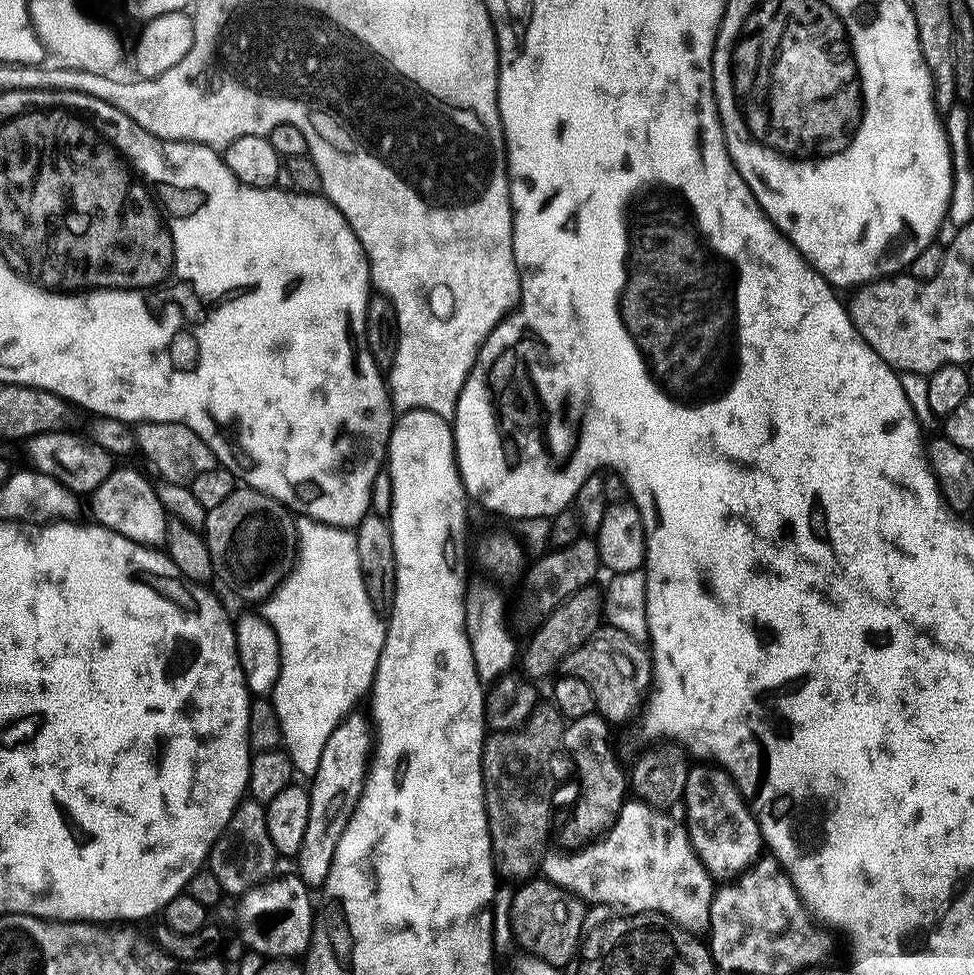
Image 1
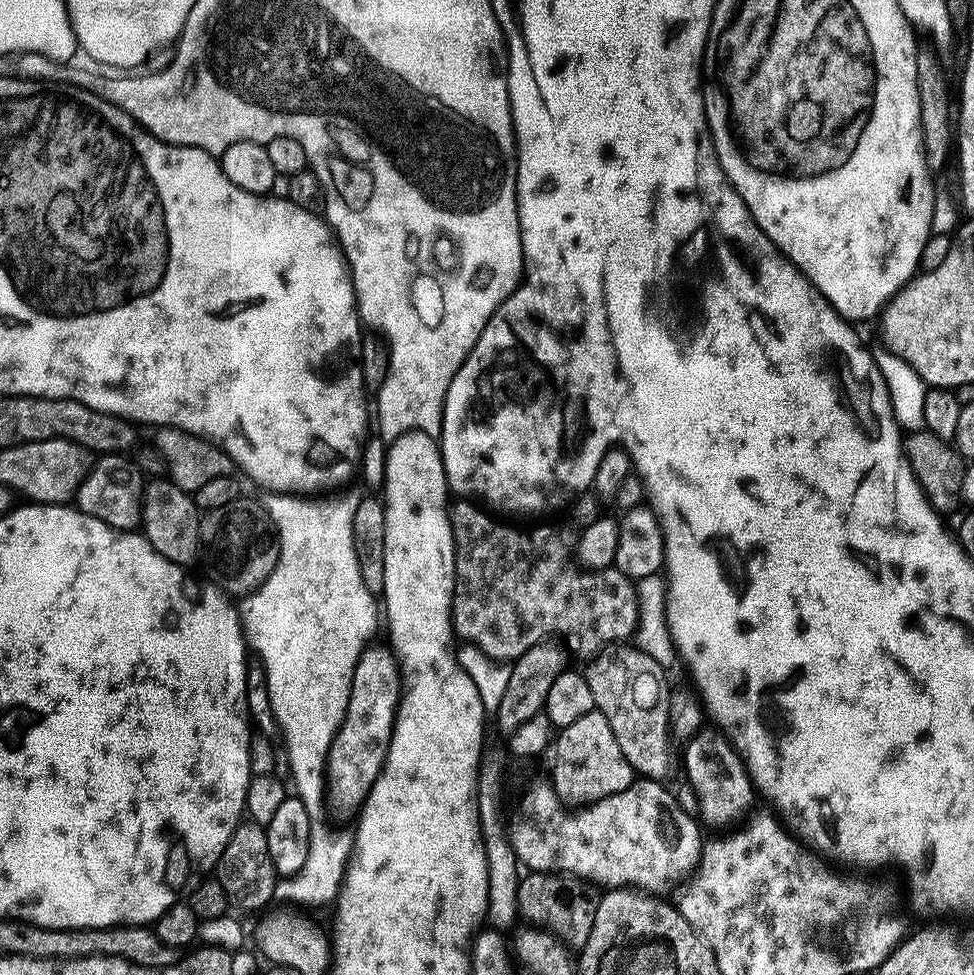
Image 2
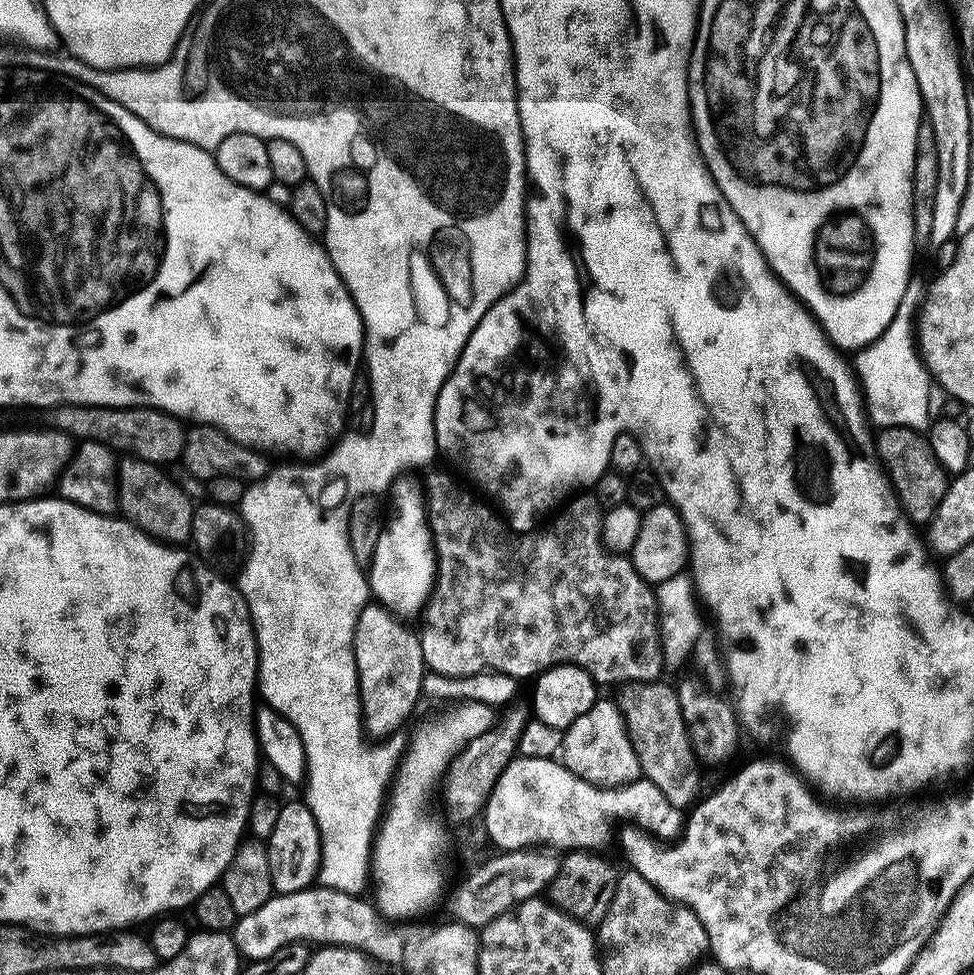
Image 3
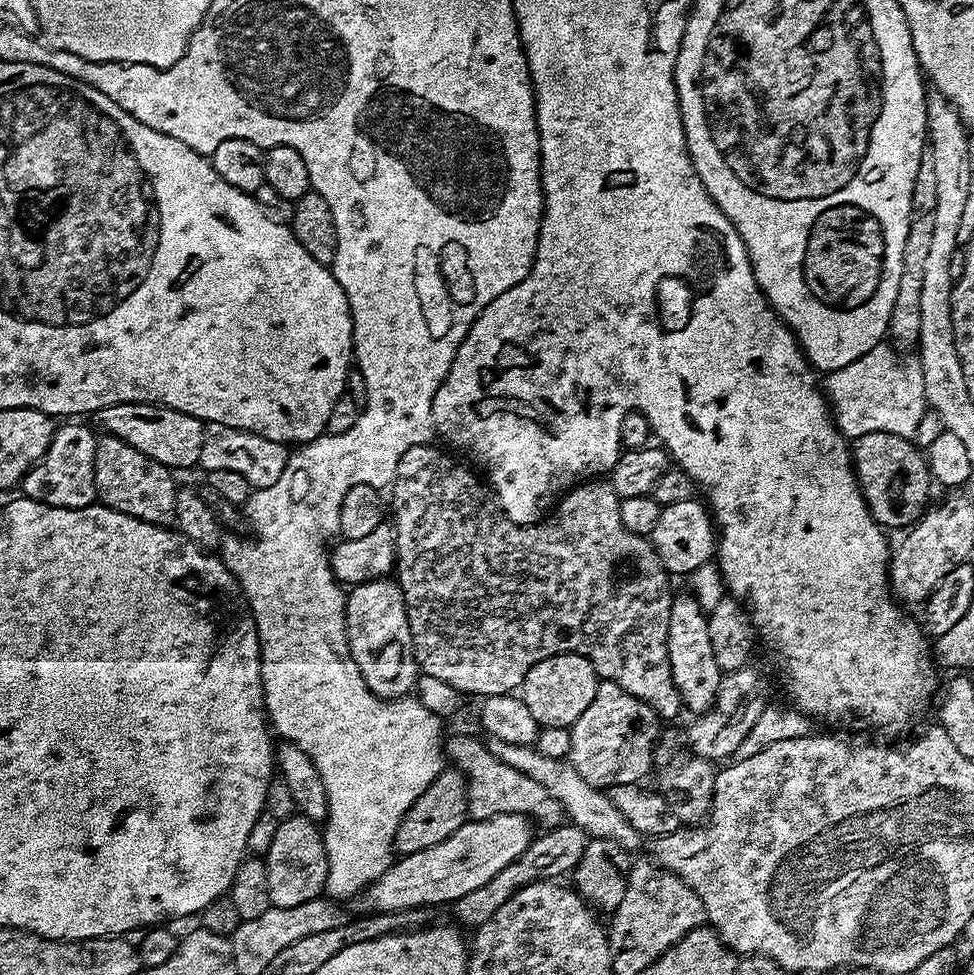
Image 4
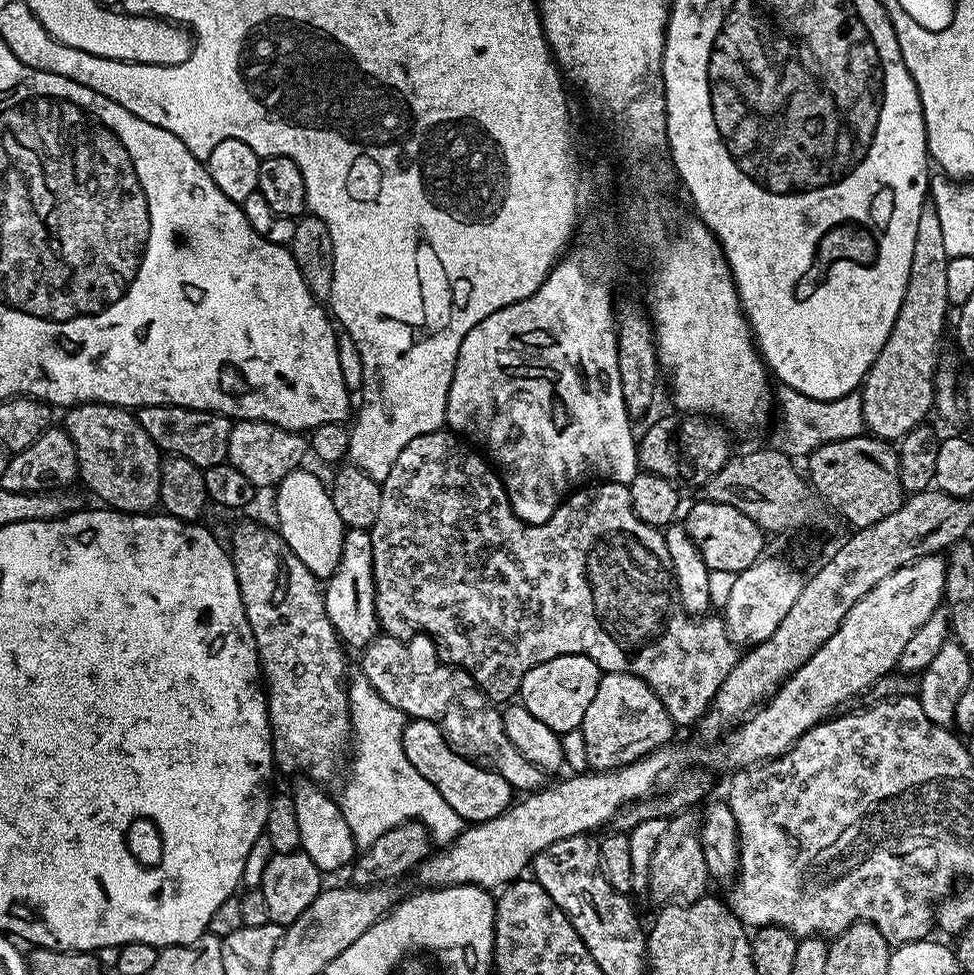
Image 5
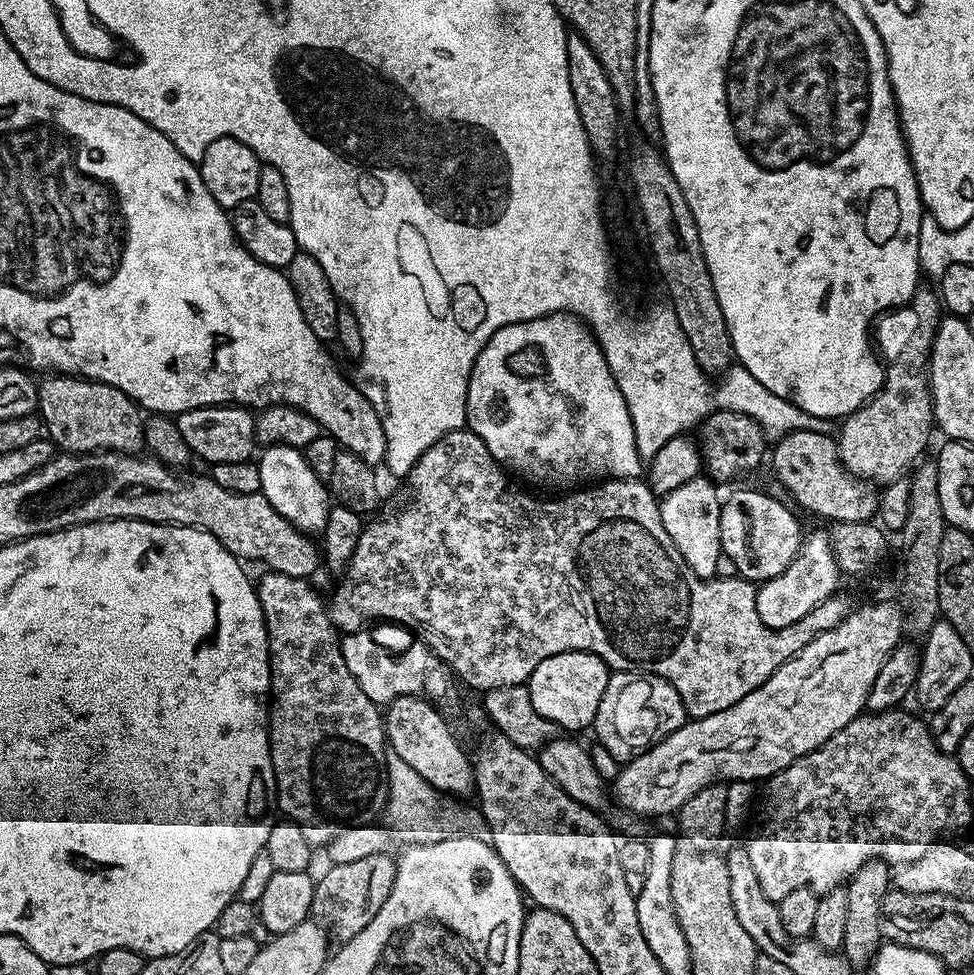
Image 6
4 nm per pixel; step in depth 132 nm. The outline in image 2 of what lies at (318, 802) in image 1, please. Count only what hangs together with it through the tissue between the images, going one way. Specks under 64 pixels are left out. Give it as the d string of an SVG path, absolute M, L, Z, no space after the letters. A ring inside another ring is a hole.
M388 646L369 647L354 670L348 705L328 751L326 808L330 814L332 811L334 819L351 821L364 807L368 792L380 777L384 759L388 757L388 744L396 724L401 691L402 681L396 653Z

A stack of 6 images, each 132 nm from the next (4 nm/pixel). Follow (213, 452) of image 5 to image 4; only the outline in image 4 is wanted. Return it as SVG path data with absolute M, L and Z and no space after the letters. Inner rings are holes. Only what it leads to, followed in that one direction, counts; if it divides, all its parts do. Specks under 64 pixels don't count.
M115 404L94 413L95 427L101 433L122 438L134 450L142 450L146 458L164 464L167 468L196 468L200 462L200 451L204 441L205 421L197 416L165 408L163 404Z

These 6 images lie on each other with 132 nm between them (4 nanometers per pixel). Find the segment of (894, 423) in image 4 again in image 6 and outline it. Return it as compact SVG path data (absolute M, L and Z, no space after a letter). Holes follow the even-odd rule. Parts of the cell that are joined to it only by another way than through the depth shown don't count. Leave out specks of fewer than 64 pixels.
M733 366L723 372L719 380L720 382L716 385L709 384L709 382L703 385L704 399L710 402L712 409L737 412L754 418L762 426L764 435L768 437L769 441L775 442L786 434L798 430L829 431L829 421L819 420L814 414L806 414L798 406L786 402L786 398L778 398L778 394L766 390L766 386L762 386L762 382L758 382L758 378L754 378L754 374L750 374L750 370Z

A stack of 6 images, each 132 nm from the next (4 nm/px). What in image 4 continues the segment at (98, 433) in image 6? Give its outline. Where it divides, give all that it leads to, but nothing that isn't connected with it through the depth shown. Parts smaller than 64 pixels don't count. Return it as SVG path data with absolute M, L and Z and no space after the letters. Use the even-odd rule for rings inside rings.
M104 434L97 439L96 457L96 494L99 503L105 508L113 508L127 516L138 518L142 522L167 528L176 524L176 493L178 485L173 469L146 458L142 450L134 450L122 438Z

